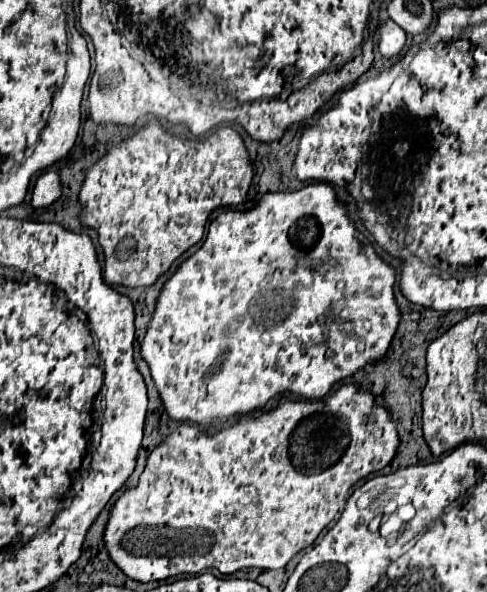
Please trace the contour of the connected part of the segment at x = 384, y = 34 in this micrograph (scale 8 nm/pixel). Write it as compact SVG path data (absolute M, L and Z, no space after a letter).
M388 19L380 27L380 37L378 37L378 49L384 57L394 57L400 55L406 43L406 33L400 25L396 25L392 19Z

